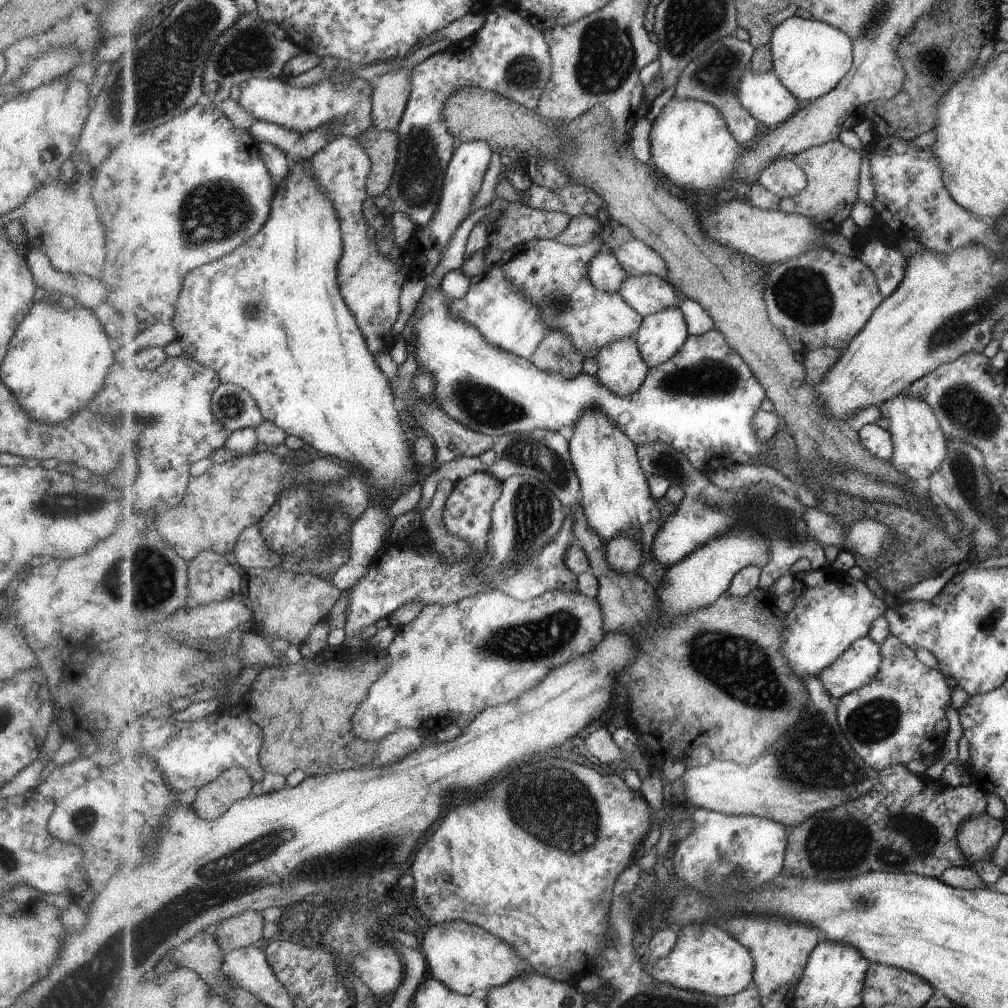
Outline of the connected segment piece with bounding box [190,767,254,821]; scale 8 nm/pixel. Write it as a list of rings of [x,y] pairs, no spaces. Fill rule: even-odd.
[[[233,767],[201,787],[191,809],[205,820],[221,818],[238,800],[252,794],[254,782],[243,767]]]

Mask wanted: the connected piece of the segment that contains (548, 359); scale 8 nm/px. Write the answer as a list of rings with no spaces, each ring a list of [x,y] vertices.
[[[561,329],[548,332],[531,358],[538,369],[563,373],[567,378],[579,376],[584,372],[582,352],[577,350],[573,341]]]

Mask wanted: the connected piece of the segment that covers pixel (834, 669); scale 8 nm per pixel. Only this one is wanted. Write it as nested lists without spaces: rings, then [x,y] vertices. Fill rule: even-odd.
[[[869,636],[856,640],[841,655],[841,660],[830,664],[821,674],[825,690],[842,699],[846,694],[868,685],[880,671],[884,659],[881,647]]]

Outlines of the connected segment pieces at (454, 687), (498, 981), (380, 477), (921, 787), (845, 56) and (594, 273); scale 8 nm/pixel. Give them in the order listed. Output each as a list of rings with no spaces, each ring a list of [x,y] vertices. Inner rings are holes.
[[[489,589],[465,597],[453,604],[427,605],[410,623],[399,627],[397,636],[393,637],[393,641],[387,650],[390,654],[390,666],[387,672],[371,687],[369,696],[361,703],[359,710],[353,717],[355,733],[363,740],[372,743],[384,739],[385,736],[393,734],[399,729],[418,729],[421,727],[438,731],[451,725],[457,725],[464,729],[477,718],[477,715],[488,708],[506,705],[521,695],[525,696],[533,687],[541,684],[548,677],[548,674],[555,671],[556,668],[572,663],[575,659],[578,659],[578,656],[592,655],[592,652],[596,651],[596,646],[600,645],[600,642],[604,639],[606,633],[604,628],[604,612],[597,597],[588,597],[581,591],[547,591],[536,599],[523,602],[505,594],[501,589]]]
[[[456,920],[431,924],[427,928],[429,930],[423,934],[423,942],[418,942],[418,945],[430,966],[432,976],[456,993],[482,996],[528,973],[519,968],[515,960],[518,954],[513,946],[478,924]]]
[[[310,160],[293,161],[289,176],[284,180],[280,189],[276,190],[269,220],[255,236],[250,237],[244,245],[231,251],[229,255],[196,268],[185,277],[184,287],[178,300],[178,309],[171,324],[178,332],[178,342],[183,348],[183,353],[217,371],[223,383],[237,383],[246,388],[260,405],[265,419],[272,420],[288,435],[302,438],[303,442],[312,446],[317,452],[327,454],[327,456],[336,456],[361,470],[359,475],[365,478],[371,486],[373,500],[378,501],[382,497],[396,500],[401,498],[403,494],[409,494],[415,484],[422,484],[424,468],[418,465],[414,457],[413,443],[409,442],[407,432],[403,430],[403,422],[399,416],[400,409],[396,404],[397,398],[393,394],[390,378],[383,372],[376,361],[376,356],[368,347],[368,341],[360,329],[356,316],[345,302],[339,287],[339,264],[344,254],[343,232],[337,208],[335,208],[331,197],[320,187],[318,180],[314,177],[314,172],[309,166]]]
[[[895,765],[885,768],[879,773],[879,782],[872,788],[867,794],[857,797],[855,800],[847,801],[847,804],[842,804],[839,808],[835,808],[833,812],[823,812],[823,814],[817,814],[813,818],[809,818],[803,822],[803,824],[797,825],[793,829],[789,830],[789,842],[787,845],[786,863],[782,872],[782,876],[794,875],[795,877],[809,877],[817,876],[819,880],[849,880],[857,874],[863,874],[863,872],[886,872],[886,873],[909,873],[923,875],[924,877],[939,878],[945,870],[951,867],[969,867],[972,863],[968,857],[964,855],[963,850],[959,846],[959,835],[961,825],[967,820],[972,819],[975,815],[985,814],[987,810],[987,793],[977,786],[973,782],[969,784],[963,784],[960,787],[953,787],[945,784],[942,780],[933,780],[925,775],[915,776],[906,765]]]
[[[797,16],[789,17],[775,27],[769,47],[773,57],[772,70],[777,73],[783,84],[799,100],[812,101],[817,100],[820,96],[825,96],[845,78],[845,75],[852,70],[854,65],[853,37],[840,28],[817,19],[808,20]]]
[[[604,250],[591,259],[589,276],[598,289],[610,293],[619,293],[630,277],[621,261]]]

